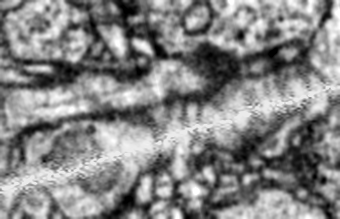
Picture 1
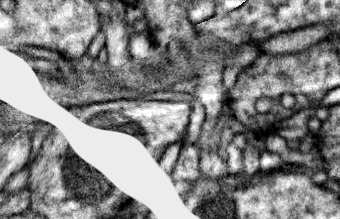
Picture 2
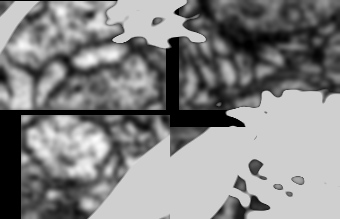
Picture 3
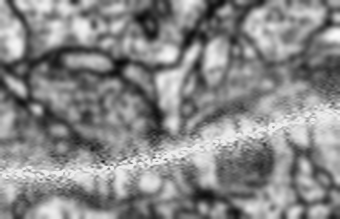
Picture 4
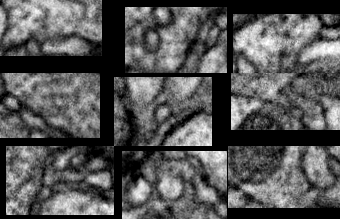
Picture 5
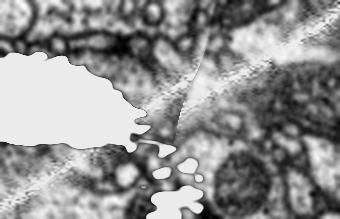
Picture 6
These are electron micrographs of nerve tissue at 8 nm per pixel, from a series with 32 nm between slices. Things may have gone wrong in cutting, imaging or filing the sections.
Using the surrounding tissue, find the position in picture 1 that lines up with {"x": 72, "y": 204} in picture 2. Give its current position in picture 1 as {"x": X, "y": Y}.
{"x": 77, "y": 190}

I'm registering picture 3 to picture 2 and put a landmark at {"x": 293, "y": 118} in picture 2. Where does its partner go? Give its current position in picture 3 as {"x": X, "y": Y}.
{"x": 295, "y": 33}

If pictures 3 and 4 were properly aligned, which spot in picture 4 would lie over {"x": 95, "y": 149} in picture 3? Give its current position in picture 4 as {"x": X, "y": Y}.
{"x": 261, "y": 29}

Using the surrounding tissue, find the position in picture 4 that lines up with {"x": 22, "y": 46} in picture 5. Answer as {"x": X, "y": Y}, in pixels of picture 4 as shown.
{"x": 45, "y": 61}

